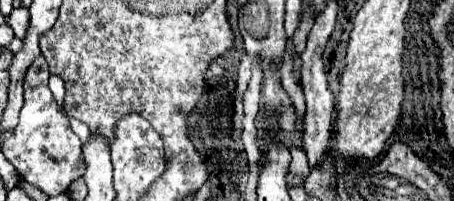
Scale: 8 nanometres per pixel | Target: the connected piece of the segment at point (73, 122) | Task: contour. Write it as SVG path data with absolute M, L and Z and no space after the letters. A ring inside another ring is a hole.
M69 117L69 122L71 129L80 138L82 145L86 144L90 134L88 126L73 117Z

